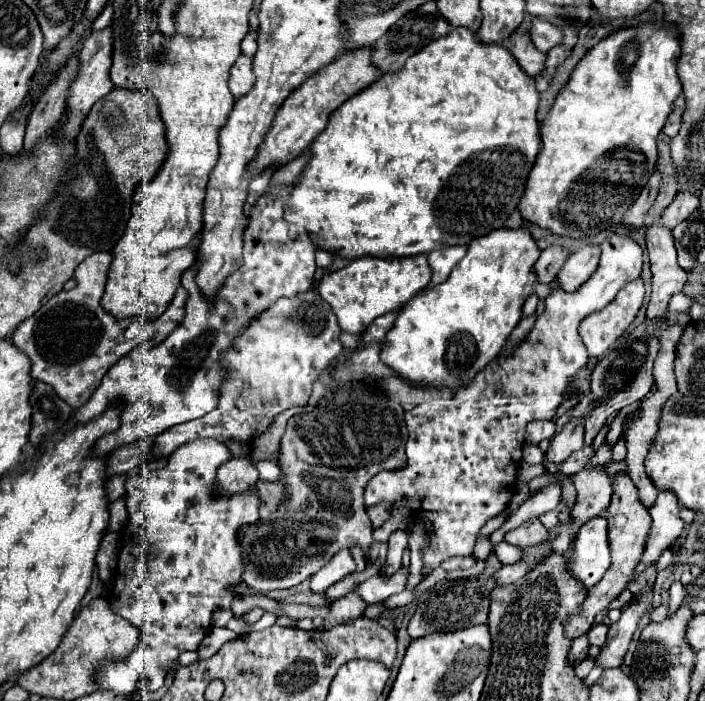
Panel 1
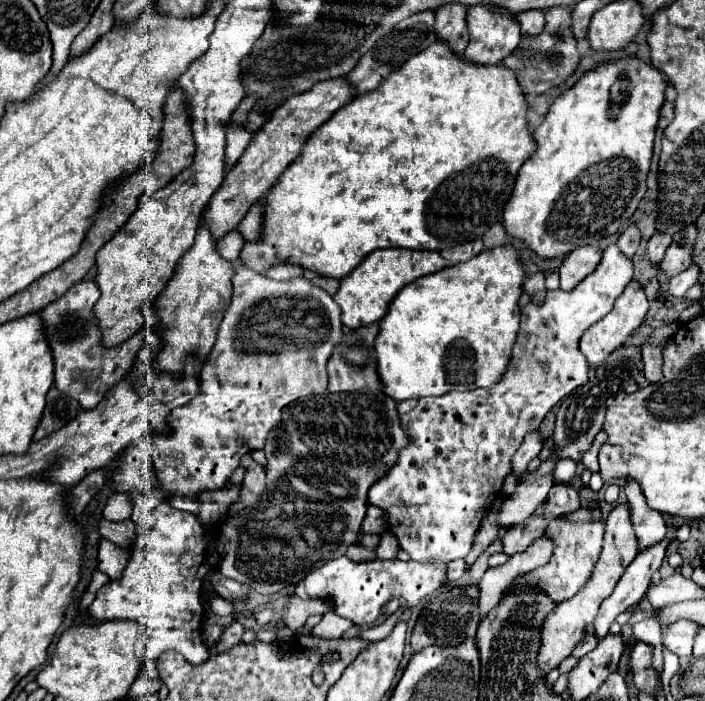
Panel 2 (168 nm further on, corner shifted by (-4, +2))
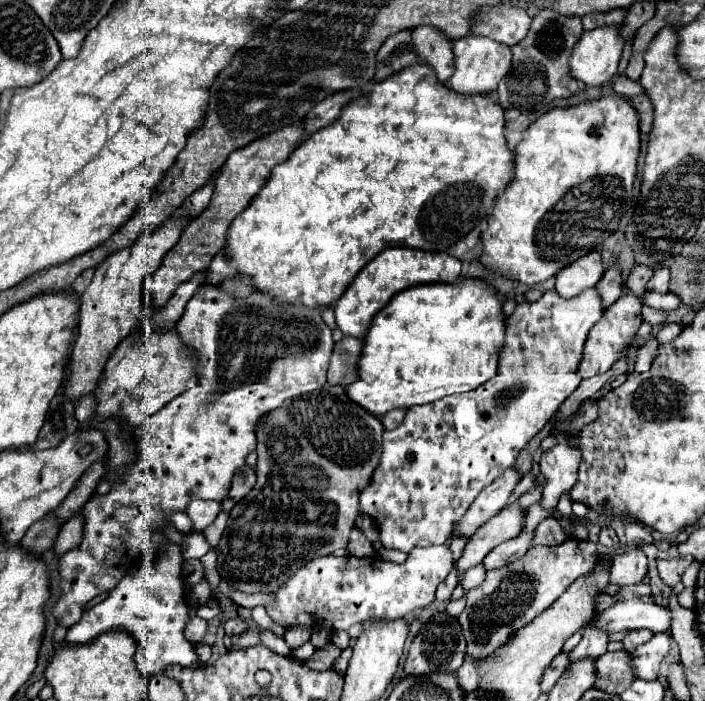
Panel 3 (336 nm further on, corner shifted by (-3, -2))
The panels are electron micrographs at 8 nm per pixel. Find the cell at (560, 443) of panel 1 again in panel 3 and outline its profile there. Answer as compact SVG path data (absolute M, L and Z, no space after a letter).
M519 500L499 510L491 520L487 520L487 524L483 524L483 528L475 532L475 536L471 536L471 542L465 546L463 556L455 562L457 572L463 574L467 568L479 564L487 556L487 552L491 552L491 548L519 536L523 520L525 520L525 510L519 506Z

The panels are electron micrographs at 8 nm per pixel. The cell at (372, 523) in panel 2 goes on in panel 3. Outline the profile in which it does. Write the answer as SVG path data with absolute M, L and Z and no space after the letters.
M355 528L351 532L351 538L349 538L349 546L347 546L347 552L351 556L357 556L357 558L367 558L367 556L375 556L375 550L371 546L371 542L365 538L363 530Z

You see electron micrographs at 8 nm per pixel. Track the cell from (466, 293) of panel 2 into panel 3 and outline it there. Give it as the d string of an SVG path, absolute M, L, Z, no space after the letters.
M461 276L459 284L423 284L423 288L409 288L399 292L399 296L391 298L391 302L387 304L387 308L383 308L383 312L379 312L375 316L375 320L371 322L371 328L367 330L365 336L365 348L363 348L363 358L359 362L359 376L361 380L357 380L355 384L351 384L347 388L347 394L353 402L361 404L363 408L367 408L371 414L375 416L383 416L385 412L393 410L393 408L411 408L417 404L431 404L435 400L441 400L445 396L451 394L461 394L461 392L471 392L477 386L485 384L487 380L491 380L497 374L497 366L499 366L499 354L501 348L505 344L505 332L507 332L507 318L503 314L503 302L499 302L499 294L495 288L491 288L485 280L479 278L471 278L471 276Z

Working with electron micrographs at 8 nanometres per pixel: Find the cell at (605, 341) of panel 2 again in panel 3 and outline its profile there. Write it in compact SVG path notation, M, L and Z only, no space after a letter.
M625 292L615 304L611 304L611 308L607 308L603 312L603 318L599 320L599 324L595 324L595 328L591 328L591 332L585 340L583 360L577 370L581 378L593 378L597 374L605 374L613 366L613 362L619 358L621 350L631 342L631 338L635 336L635 332L643 320L641 308L643 308L641 298L637 298L633 292Z

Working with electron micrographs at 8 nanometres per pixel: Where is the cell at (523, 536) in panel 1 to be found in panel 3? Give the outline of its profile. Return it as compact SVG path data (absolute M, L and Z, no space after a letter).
M521 532L517 538L511 538L503 544L499 544L497 548L493 548L483 564L487 570L493 570L493 568L501 568L501 566L507 566L519 558L523 558L527 554L527 550L531 548L531 540L533 540L533 532Z

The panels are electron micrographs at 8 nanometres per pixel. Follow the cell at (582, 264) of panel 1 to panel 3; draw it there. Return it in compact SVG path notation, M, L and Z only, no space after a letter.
M589 252L587 256L575 260L575 264L569 264L567 268L563 268L563 272L559 272L557 278L557 294L563 298L573 298L579 292L583 292L585 288L595 286L601 276L603 276L605 268L601 262L601 254L599 252Z

